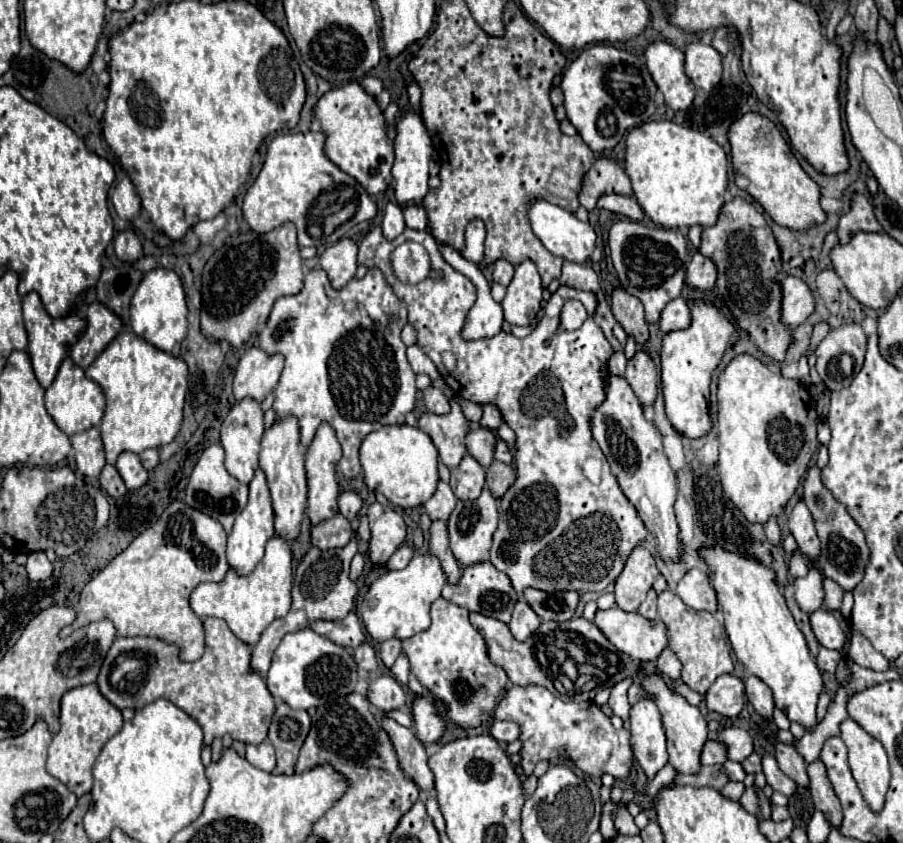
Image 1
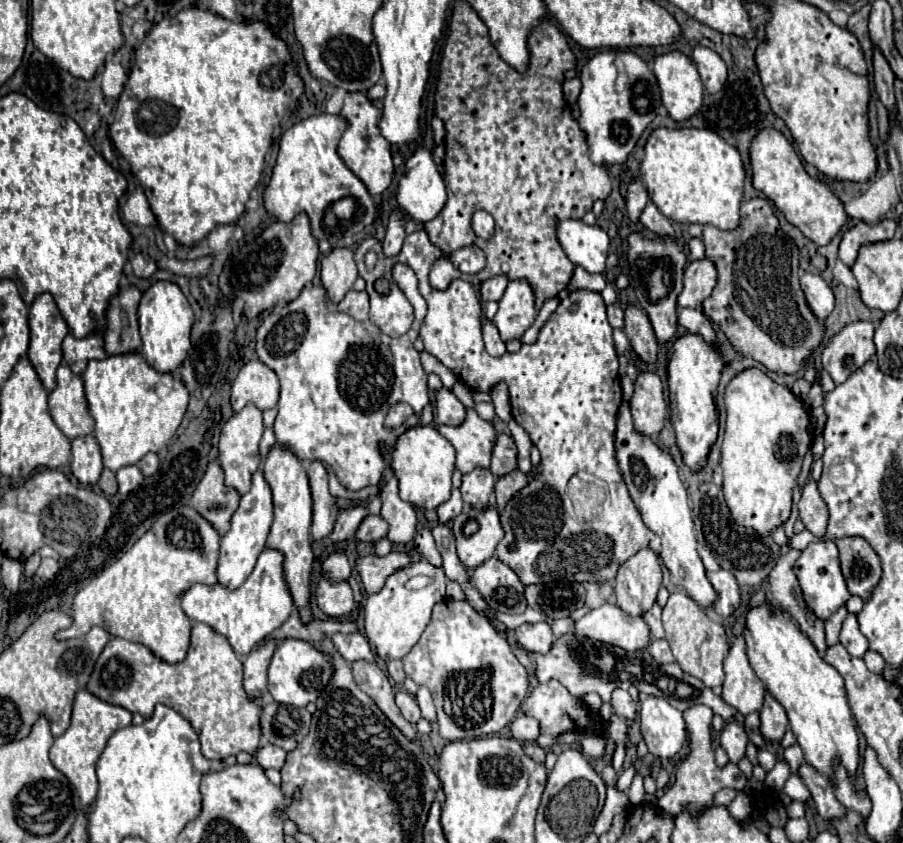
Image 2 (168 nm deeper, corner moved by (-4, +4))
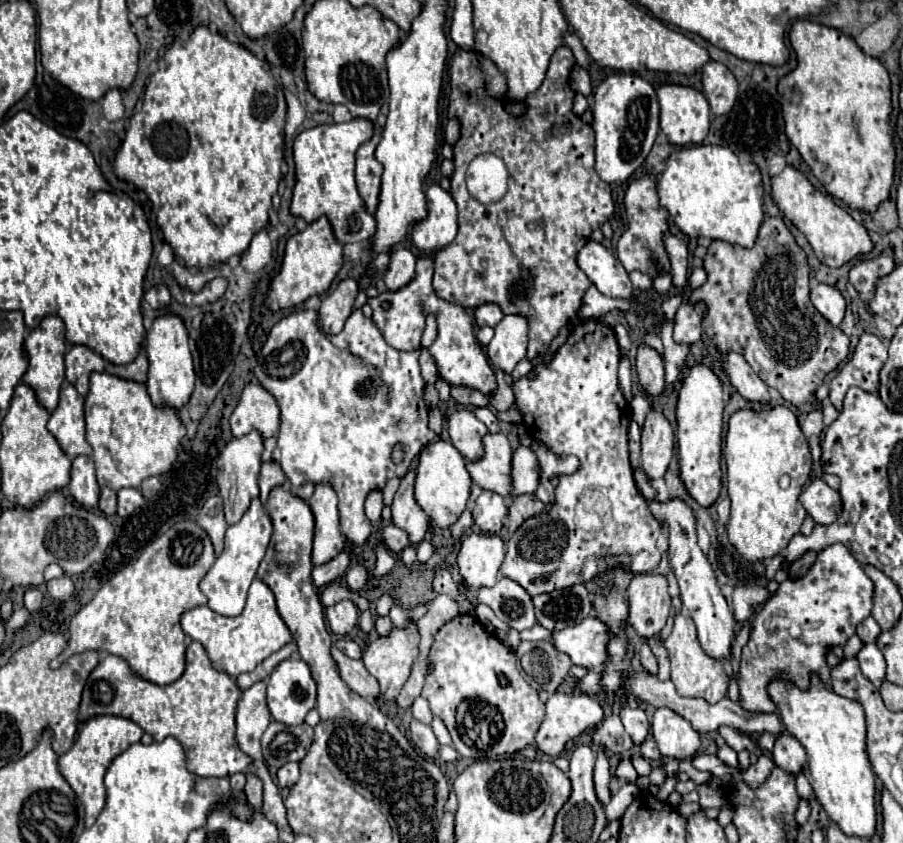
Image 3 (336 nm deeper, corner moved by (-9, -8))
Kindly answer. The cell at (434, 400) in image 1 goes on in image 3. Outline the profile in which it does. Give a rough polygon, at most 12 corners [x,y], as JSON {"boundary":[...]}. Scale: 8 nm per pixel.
{"boundary":[[471,410],[447,418],[453,446],[469,460],[483,454],[487,426]]}

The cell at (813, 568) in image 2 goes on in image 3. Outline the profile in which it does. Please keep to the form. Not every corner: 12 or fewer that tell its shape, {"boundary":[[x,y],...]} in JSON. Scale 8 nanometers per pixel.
{"boundary":[[843,544],[755,616],[739,704],[775,712],[771,678],[829,682],[825,652],[871,614]]}

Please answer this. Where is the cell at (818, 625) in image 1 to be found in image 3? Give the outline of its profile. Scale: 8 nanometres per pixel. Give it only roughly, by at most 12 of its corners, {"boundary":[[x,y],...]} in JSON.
{"boundary":[[875,644],[857,654],[863,676],[875,686],[885,678],[885,658]]}

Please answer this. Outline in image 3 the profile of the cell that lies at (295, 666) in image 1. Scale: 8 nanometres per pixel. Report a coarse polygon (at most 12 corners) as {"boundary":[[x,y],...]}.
{"boundary":[[301,658],[283,660],[267,680],[273,720],[297,726],[317,704]]}

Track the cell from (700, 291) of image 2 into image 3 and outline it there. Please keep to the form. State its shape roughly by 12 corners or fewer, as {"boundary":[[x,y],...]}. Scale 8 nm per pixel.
{"boundary":[[703,300],[681,304],[673,338],[683,344],[703,334]]}

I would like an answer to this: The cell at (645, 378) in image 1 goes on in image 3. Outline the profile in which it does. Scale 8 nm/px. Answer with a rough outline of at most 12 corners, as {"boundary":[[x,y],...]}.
{"boundary":[[649,408],[641,428],[641,466],[665,474],[675,434],[665,414]]}

